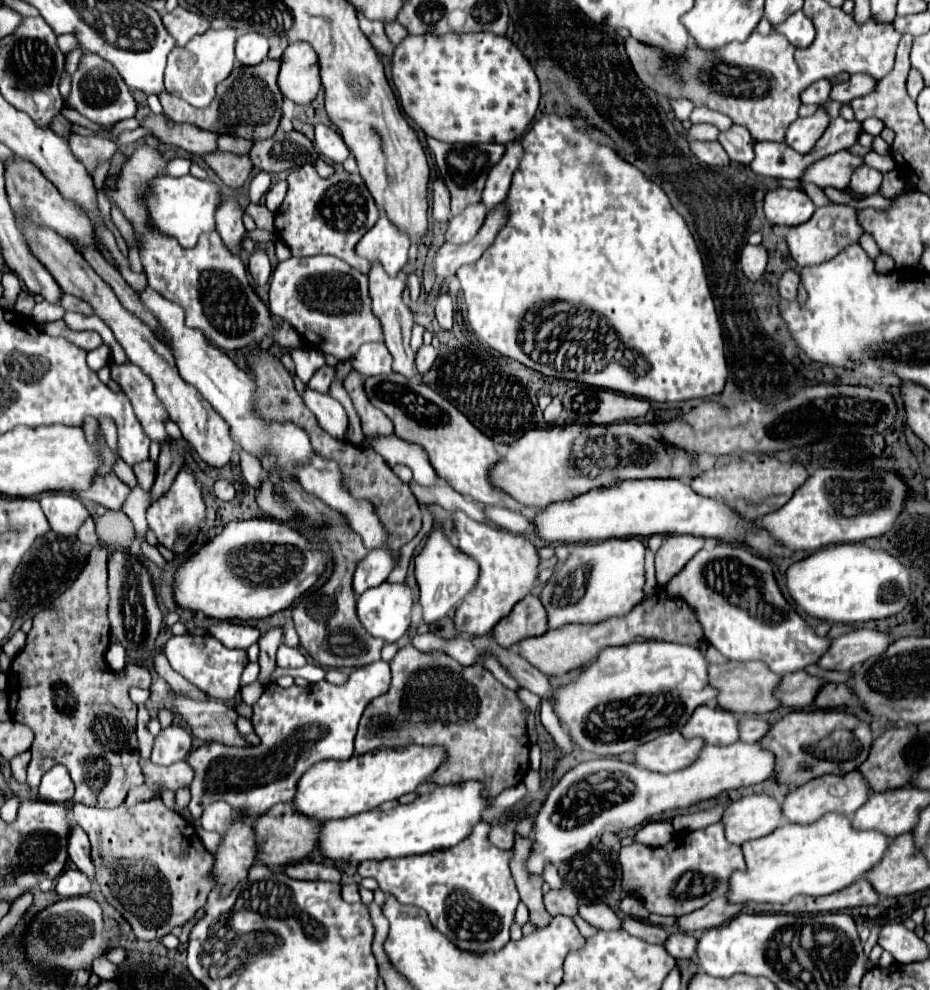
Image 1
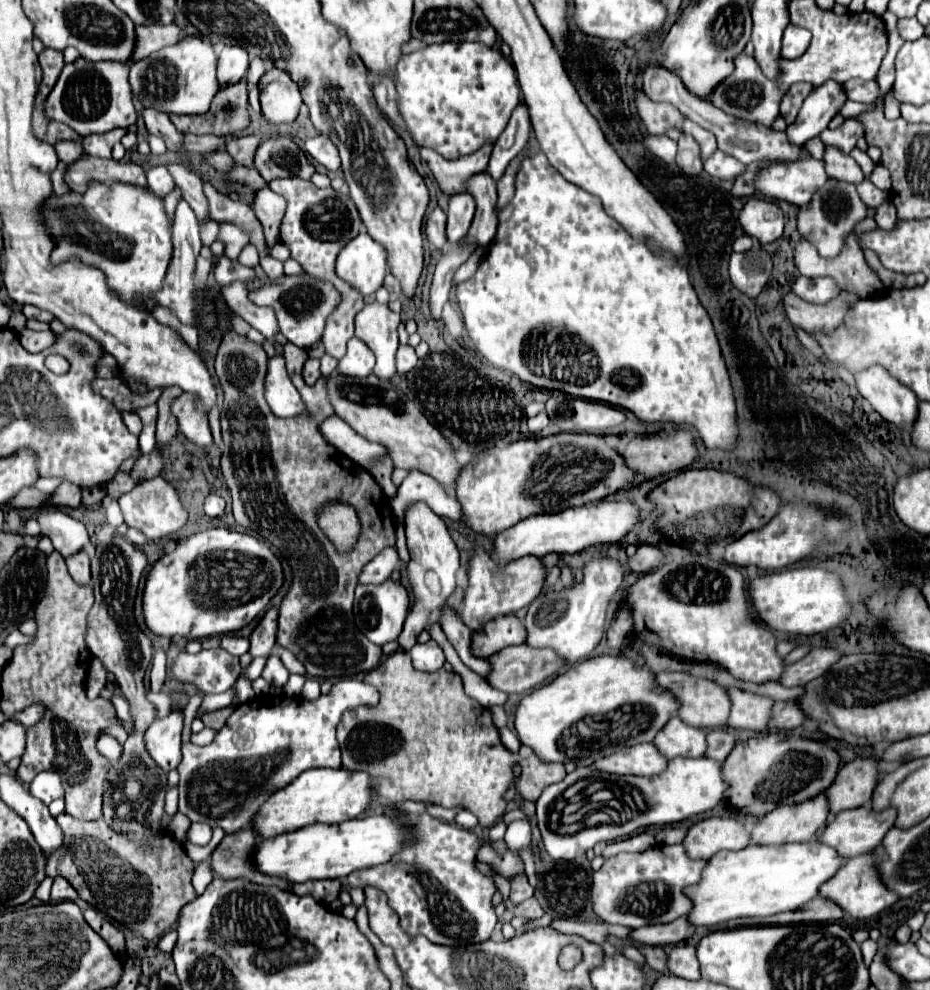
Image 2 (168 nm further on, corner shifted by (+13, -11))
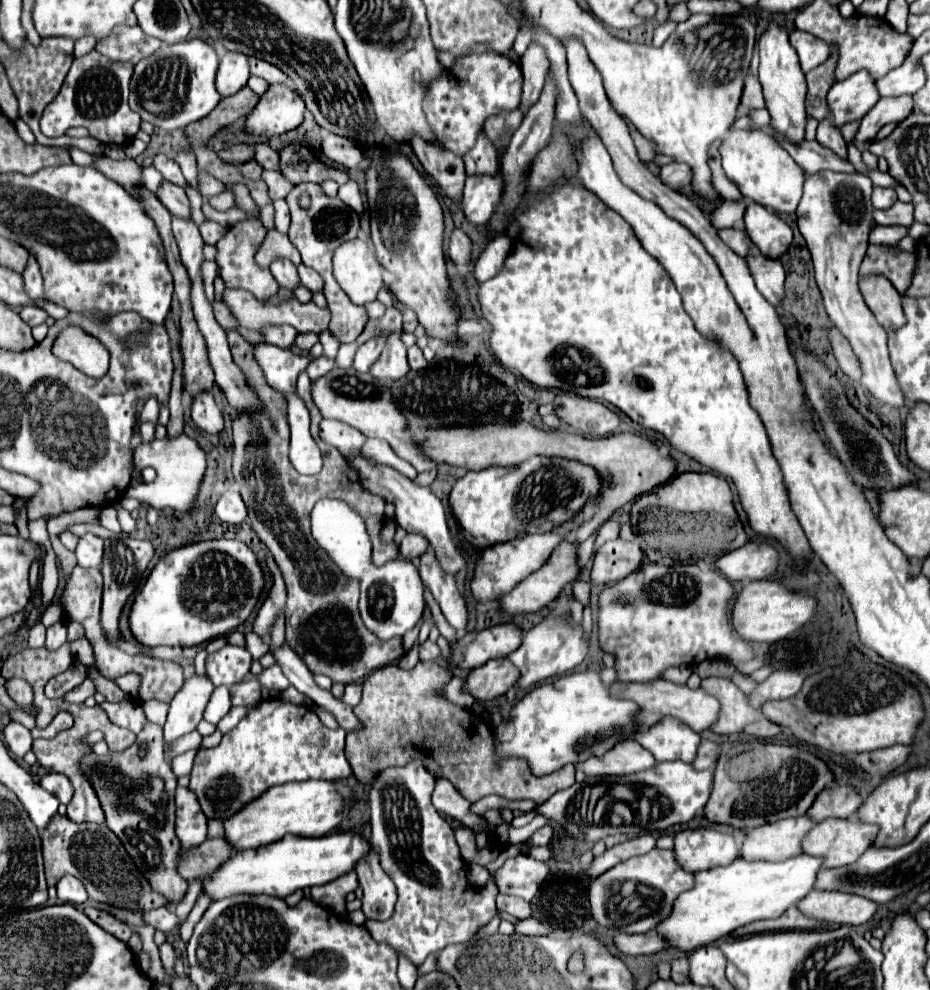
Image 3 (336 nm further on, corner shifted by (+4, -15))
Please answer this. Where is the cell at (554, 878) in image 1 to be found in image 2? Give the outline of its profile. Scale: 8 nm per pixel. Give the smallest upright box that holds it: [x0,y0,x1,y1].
[505,820,531,850]

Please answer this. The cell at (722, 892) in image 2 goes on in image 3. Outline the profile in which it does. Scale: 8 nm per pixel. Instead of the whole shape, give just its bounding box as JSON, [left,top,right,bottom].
[656,854,822,954]

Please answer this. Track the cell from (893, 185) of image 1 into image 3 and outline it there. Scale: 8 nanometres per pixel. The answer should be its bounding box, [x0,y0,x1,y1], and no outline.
[872,186,898,208]

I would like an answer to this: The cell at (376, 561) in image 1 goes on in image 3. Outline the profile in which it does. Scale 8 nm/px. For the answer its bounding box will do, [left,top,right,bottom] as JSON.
[400,534,428,560]

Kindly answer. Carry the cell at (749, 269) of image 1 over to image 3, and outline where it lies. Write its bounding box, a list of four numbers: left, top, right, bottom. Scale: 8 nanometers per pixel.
[746,254,786,306]

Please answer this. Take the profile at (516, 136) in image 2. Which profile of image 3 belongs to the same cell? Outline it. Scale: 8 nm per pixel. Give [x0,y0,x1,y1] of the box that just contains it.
[520,42,550,112]

